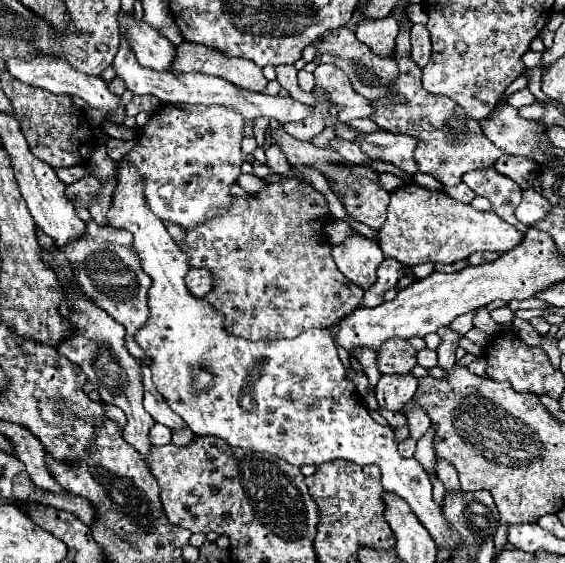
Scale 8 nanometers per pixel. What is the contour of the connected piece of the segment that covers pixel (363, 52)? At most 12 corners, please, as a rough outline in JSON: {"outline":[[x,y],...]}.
{"outline":[[345,27],[303,49],[305,61],[337,65],[369,101],[393,95],[395,59],[379,59]]}

